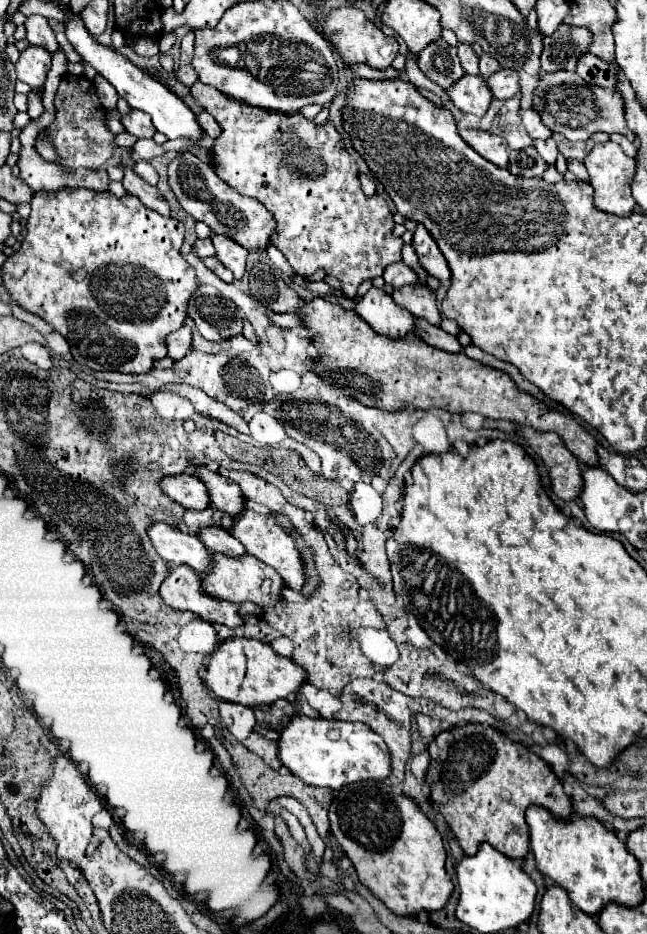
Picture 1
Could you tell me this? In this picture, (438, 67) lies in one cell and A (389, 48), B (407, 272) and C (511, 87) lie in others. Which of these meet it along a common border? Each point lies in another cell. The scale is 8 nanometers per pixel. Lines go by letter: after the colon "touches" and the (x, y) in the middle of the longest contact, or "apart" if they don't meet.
A: apart
B: apart
C: apart

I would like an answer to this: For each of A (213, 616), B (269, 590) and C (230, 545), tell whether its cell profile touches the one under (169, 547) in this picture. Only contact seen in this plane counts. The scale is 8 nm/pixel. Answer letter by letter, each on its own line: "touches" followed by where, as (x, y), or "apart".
A: touches (189, 566)
B: touches (210, 566)
C: touches (204, 544)

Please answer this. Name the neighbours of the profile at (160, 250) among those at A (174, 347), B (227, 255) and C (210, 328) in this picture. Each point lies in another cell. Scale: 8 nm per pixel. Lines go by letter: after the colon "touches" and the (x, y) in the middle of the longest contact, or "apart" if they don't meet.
A: touches (167, 337)
B: apart
C: touches (188, 301)

